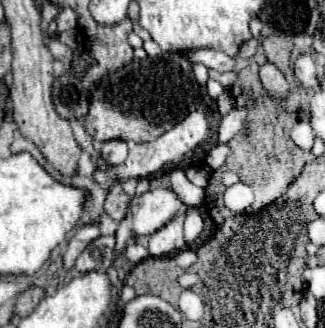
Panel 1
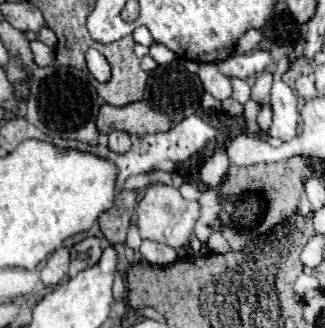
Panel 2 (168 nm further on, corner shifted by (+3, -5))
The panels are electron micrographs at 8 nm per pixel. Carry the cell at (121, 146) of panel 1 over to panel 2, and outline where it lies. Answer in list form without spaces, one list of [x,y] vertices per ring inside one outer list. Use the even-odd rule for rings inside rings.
[[[114,130],[110,132],[110,142],[108,142],[110,150],[118,152],[118,154],[124,154],[130,150],[132,142],[130,142],[130,134],[128,132],[120,132],[120,130]]]

